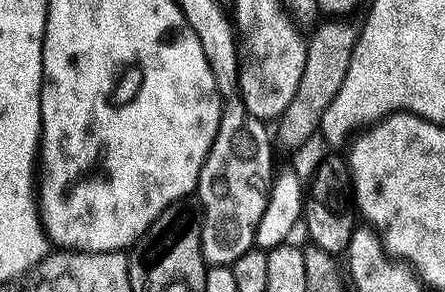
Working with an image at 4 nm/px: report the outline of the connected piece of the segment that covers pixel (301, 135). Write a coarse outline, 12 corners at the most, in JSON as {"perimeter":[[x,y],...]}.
{"perimeter":[[332,16],[307,39],[274,140],[296,150],[338,96],[361,27]]}

